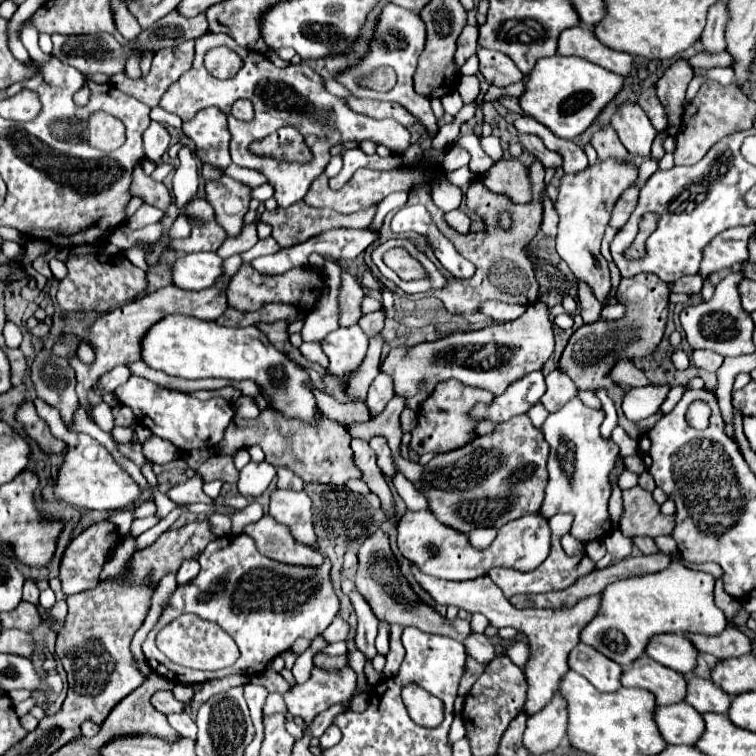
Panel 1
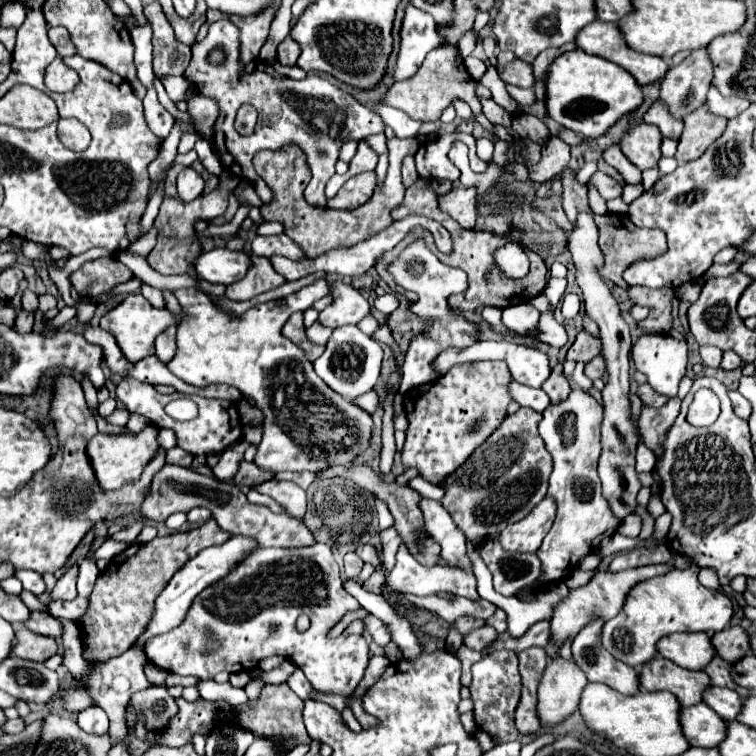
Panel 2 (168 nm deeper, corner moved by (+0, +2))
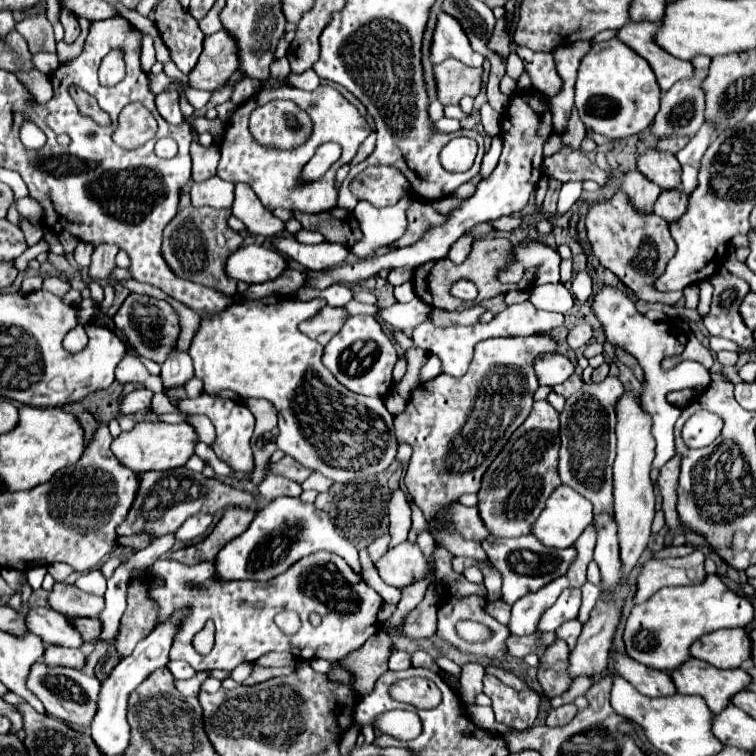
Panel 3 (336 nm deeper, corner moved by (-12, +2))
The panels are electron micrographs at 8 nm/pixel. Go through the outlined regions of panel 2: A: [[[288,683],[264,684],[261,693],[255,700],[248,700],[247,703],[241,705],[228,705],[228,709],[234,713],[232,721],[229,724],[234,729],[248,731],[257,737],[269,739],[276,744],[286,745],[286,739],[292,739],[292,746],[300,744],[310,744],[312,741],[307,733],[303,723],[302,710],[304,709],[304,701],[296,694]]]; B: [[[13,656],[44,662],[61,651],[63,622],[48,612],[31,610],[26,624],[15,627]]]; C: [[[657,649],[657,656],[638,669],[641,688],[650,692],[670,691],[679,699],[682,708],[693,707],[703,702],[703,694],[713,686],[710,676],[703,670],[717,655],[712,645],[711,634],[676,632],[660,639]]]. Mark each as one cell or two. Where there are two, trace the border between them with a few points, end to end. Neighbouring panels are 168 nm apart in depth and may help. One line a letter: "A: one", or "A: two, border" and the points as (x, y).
A: one
B: two, border (23, 625), (34, 632), (55, 637), (60, 641)
C: two, border (658, 654), (685, 668), (702, 670)

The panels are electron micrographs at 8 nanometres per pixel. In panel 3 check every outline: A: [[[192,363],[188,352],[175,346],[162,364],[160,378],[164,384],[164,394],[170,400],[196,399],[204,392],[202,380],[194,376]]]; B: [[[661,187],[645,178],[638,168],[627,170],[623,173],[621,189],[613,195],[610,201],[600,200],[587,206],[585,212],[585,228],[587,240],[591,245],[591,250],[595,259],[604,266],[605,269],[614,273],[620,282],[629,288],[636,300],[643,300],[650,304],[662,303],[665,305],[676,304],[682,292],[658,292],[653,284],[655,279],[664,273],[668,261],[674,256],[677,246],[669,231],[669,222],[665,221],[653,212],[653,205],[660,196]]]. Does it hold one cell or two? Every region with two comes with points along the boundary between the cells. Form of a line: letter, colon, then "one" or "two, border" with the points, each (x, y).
A: two, border (194, 377), (183, 385), (165, 389)
B: two, border (621, 189), (628, 197), (628, 200), (641, 212), (652, 212)

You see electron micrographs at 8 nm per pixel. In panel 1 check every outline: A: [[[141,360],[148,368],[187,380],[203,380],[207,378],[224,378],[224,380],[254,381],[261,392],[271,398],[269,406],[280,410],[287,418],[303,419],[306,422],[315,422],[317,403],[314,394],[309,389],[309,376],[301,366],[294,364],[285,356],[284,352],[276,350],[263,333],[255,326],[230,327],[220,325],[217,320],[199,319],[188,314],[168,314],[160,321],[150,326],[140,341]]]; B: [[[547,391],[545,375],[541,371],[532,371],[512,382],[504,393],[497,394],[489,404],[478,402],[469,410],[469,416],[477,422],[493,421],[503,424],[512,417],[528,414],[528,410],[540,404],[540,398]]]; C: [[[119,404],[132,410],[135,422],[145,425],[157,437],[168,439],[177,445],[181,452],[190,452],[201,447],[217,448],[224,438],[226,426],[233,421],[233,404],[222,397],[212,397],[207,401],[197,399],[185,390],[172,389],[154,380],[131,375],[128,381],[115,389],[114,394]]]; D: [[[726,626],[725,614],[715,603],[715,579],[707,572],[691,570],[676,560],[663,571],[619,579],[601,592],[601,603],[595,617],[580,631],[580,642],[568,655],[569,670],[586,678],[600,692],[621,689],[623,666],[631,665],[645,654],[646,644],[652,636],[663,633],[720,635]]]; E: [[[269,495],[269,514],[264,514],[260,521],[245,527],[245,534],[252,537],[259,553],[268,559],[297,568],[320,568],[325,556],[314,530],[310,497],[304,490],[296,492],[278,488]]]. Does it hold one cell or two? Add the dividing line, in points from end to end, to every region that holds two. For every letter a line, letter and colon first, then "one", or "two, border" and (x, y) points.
A: one
B: one
C: one
D: two, border (580, 642), (597, 649), (622, 666)
E: two, border (268, 514), (279, 521), (294, 540), (319, 550)

